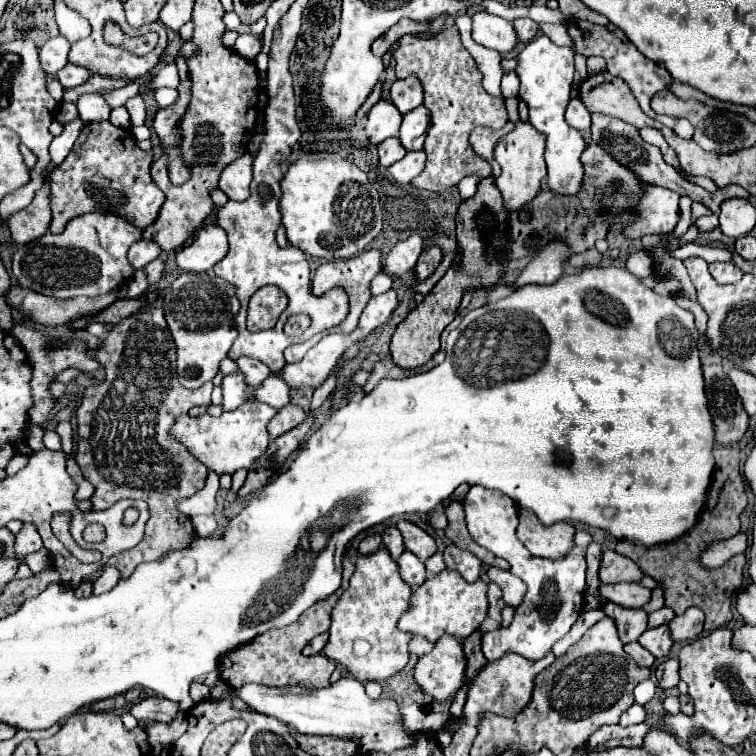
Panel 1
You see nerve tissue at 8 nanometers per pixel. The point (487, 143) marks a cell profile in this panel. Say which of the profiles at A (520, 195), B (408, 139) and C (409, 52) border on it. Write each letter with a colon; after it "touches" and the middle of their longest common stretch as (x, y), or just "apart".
A: touches (495, 148)
B: apart
C: touches (476, 151)

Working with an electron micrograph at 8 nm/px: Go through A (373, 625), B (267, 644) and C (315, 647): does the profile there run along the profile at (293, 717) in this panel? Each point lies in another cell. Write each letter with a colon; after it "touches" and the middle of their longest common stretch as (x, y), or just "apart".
A: touches (355, 678)
B: touches (282, 686)
C: apart

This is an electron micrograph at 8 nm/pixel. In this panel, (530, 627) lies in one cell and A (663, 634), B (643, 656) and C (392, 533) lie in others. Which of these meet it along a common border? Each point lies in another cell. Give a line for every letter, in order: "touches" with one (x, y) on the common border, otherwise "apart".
A: apart
B: apart
C: apart

